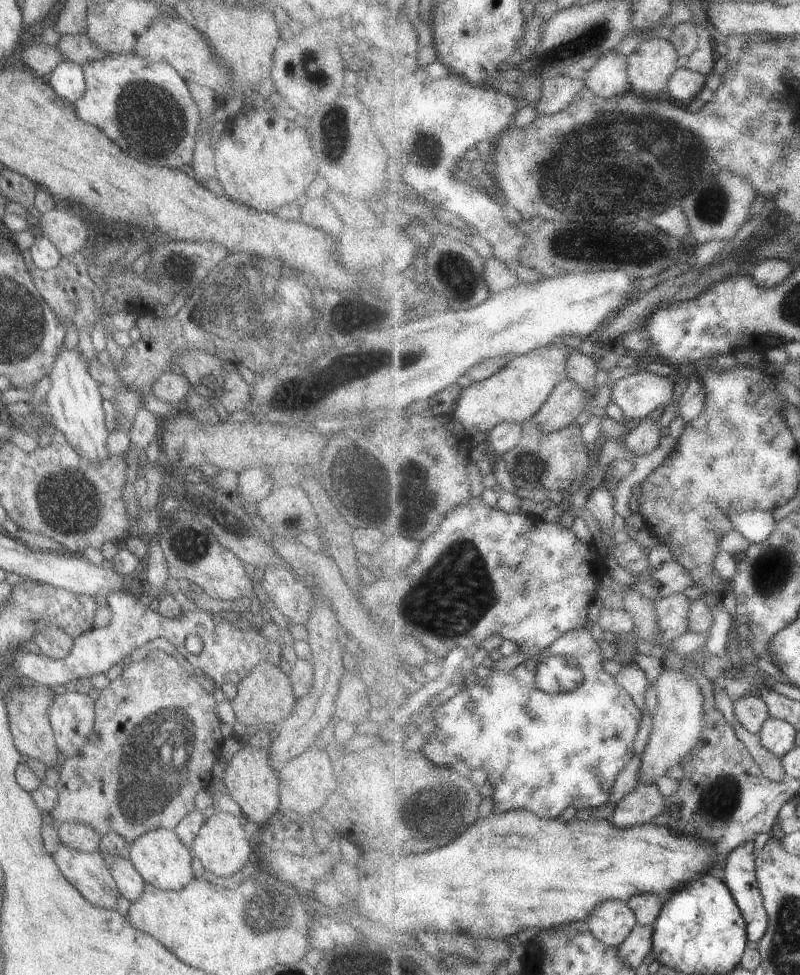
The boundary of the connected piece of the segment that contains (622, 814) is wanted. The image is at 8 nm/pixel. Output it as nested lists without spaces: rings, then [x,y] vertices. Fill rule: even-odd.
[[[639,784],[615,806],[610,820],[618,827],[639,826],[651,822],[669,805],[657,785]]]

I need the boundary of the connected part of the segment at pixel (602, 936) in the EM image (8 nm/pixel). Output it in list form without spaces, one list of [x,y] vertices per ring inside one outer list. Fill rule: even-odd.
[[[605,901],[591,913],[586,923],[595,938],[608,947],[620,947],[638,925],[635,911],[621,901]]]

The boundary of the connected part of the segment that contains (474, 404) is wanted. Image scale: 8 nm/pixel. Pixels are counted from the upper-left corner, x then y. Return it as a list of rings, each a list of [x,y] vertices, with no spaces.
[[[564,341],[513,357],[501,372],[463,388],[452,406],[452,416],[476,439],[484,439],[502,423],[523,424],[542,409],[552,390],[568,378],[566,360],[571,349],[571,342]]]

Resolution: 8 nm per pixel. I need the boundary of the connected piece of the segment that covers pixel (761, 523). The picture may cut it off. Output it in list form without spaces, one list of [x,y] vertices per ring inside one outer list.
[[[771,511],[743,512],[735,518],[735,528],[751,543],[764,543],[777,528],[778,522]]]

